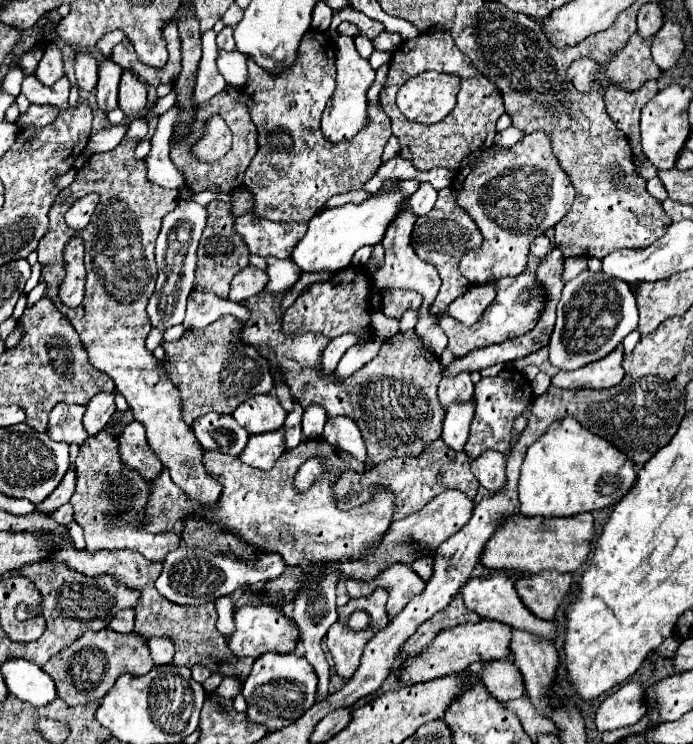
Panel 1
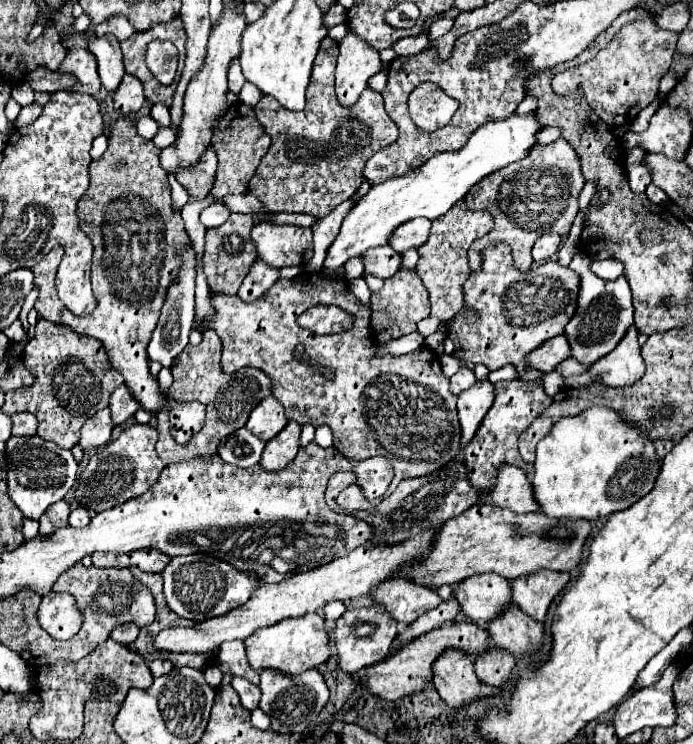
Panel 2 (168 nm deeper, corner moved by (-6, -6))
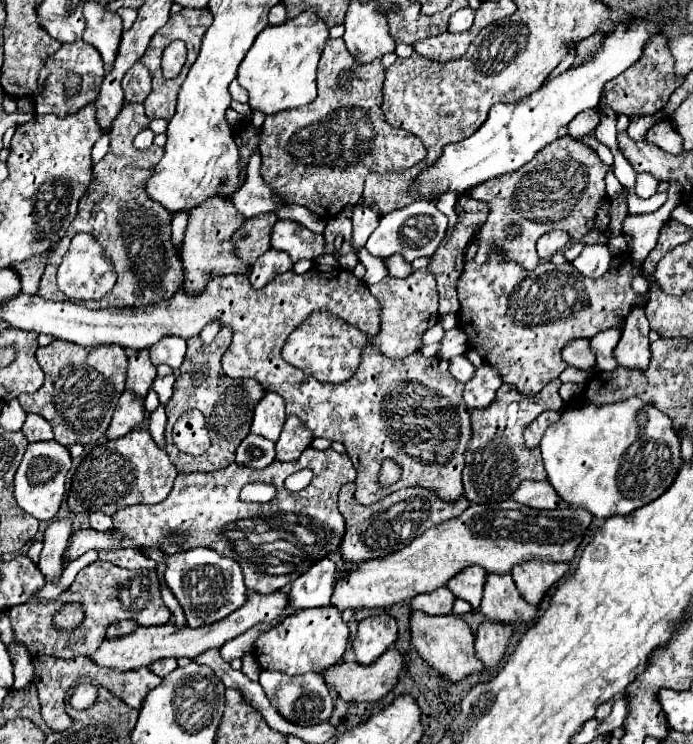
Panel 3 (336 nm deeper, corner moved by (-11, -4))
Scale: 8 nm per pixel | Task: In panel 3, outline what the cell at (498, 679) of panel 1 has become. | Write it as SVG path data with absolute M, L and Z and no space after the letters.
M485 618L479 624L477 636L475 636L475 650L477 650L479 660L485 666L497 666L505 654L505 648L509 644L511 634L513 634L511 624Z

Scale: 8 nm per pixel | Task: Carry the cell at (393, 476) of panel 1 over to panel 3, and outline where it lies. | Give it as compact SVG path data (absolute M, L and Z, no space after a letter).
M349 482L339 492L339 512L345 518L345 536L339 546L339 556L345 562L383 558L395 550L405 548L413 542L415 536L421 536L431 526L459 516L467 506L469 502L465 496L455 504L443 504L435 492L425 492L425 488L403 488L371 506L363 506L355 502L355 482Z

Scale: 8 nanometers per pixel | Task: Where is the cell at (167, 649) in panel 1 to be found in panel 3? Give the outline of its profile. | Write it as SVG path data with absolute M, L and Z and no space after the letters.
M157 660L153 664L149 664L149 670L155 672L157 676L167 676L169 672L173 672L177 668L177 660Z

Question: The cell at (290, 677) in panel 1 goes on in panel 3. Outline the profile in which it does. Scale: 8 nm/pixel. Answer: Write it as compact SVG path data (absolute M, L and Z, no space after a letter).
M263 670L261 678L259 678L259 684L263 686L267 698L279 710L279 714L283 718L287 718L289 722L297 724L297 726L313 726L313 724L327 722L331 712L333 712L333 698L331 698L329 688L327 688L327 684L325 684L321 674L287 676L283 672Z

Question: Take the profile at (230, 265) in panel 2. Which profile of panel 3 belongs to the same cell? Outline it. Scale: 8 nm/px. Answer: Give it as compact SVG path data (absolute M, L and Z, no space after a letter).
M263 214L255 218L247 218L243 228L235 232L233 244L237 248L237 256L251 266L261 254L271 248L271 230L279 218L275 214Z

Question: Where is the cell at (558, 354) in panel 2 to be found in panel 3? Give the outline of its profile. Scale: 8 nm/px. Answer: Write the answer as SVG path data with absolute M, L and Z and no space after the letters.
M571 340L571 344L563 348L563 360L579 370L591 370L595 366L595 354L591 352L589 340Z

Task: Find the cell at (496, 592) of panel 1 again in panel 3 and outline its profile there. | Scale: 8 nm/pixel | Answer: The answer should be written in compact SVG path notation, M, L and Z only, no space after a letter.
M469 566L463 568L463 572L455 574L449 582L447 588L461 600L467 600L475 610L481 604L481 596L483 596L483 584L485 584L487 572L479 566Z

